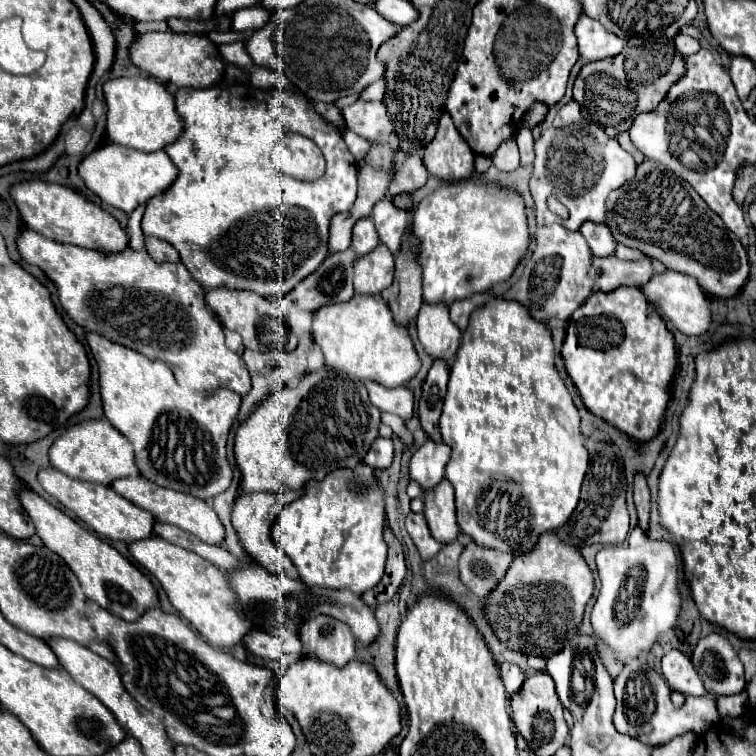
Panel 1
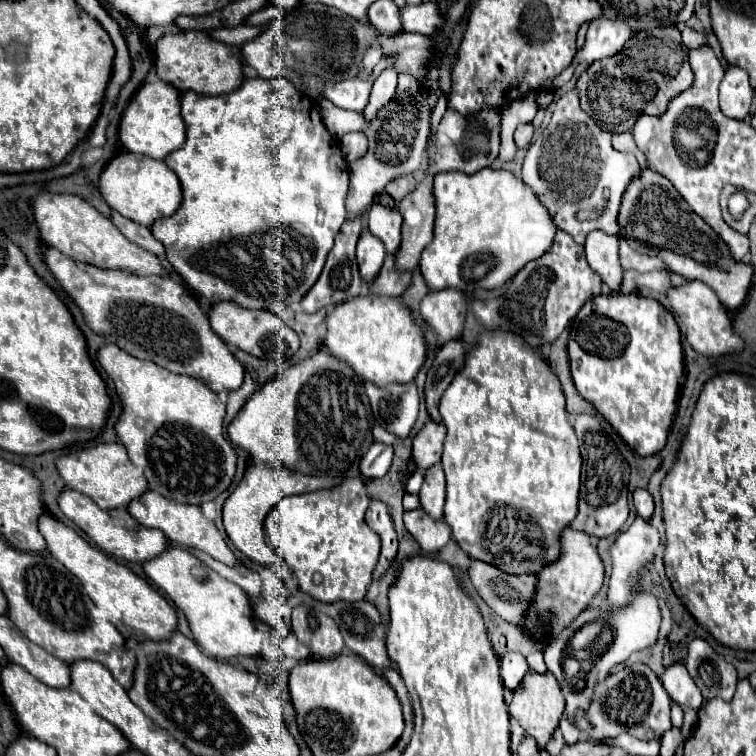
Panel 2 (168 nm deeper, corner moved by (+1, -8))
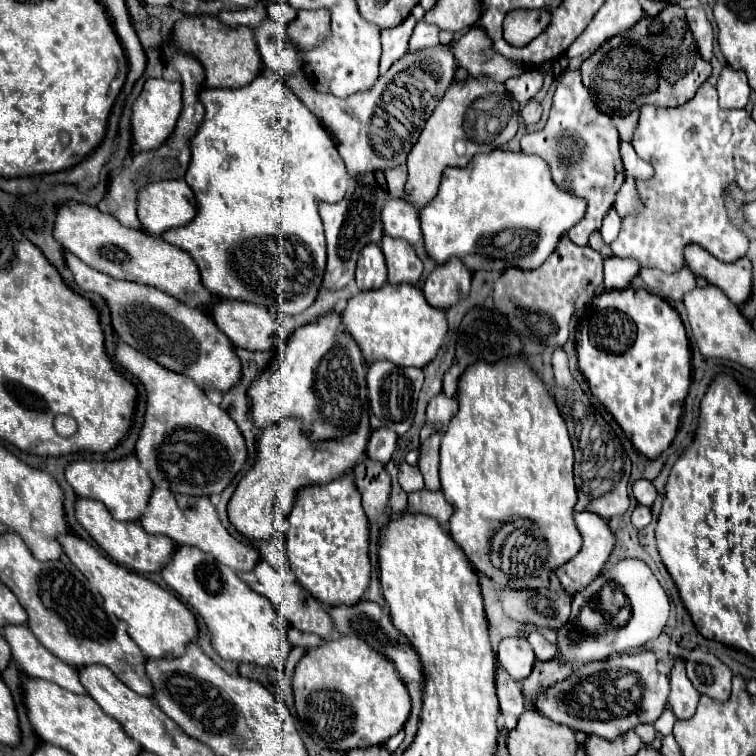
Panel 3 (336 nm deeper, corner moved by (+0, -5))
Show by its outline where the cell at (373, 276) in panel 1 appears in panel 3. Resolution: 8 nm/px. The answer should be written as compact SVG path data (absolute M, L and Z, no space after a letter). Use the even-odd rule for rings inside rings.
M382 237L382 251L388 265L388 283L416 285L422 275L422 261L416 257L414 249L406 241L392 241L392 237Z

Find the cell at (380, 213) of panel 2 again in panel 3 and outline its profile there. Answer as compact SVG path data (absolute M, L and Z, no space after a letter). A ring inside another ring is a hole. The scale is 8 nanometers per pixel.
M390 199L384 209L382 209L382 225L384 225L384 235L404 239L410 245L414 245L422 235L418 235L420 225L418 225L418 213L416 209L408 207L400 199Z

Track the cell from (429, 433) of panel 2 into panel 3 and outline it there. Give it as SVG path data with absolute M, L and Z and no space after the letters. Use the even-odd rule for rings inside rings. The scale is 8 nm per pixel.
M440 393L434 399L430 399L426 407L426 421L436 425L436 433L444 433L456 411L458 411L456 399L448 399L444 397L444 393Z

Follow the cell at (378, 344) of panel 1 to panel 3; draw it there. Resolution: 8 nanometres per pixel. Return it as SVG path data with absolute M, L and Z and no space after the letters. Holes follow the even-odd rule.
M384 285L372 291L360 291L348 299L342 311L342 327L362 349L366 363L390 361L398 367L424 367L444 343L448 321L446 313L432 309L416 285Z

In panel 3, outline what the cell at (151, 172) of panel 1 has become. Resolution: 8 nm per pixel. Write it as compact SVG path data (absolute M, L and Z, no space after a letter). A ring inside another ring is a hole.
M182 179L152 181L136 191L136 213L148 233L162 235L166 229L192 221L196 213L194 193Z

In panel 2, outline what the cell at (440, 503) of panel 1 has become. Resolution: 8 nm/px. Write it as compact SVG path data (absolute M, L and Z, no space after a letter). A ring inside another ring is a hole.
M441 464L435 468L427 468L423 486L419 490L421 508L431 514L433 518L443 518L443 504L445 504L445 474Z

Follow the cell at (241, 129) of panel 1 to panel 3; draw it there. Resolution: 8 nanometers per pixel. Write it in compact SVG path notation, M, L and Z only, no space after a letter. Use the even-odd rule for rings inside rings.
M258 75L250 85L240 87L240 89L202 89L200 103L204 105L204 119L198 125L196 133L188 141L190 165L184 175L184 181L194 191L198 211L196 211L196 217L188 225L178 227L178 229L168 229L166 233L162 233L162 239L184 249L186 253L190 253L194 257L194 261L198 263L200 275L202 275L202 283L212 295L224 297L224 299L240 299L240 301L256 303L262 307L278 305L284 315L298 315L314 303L320 283L322 283L324 267L326 267L326 239L324 239L322 219L318 215L318 201L326 201L326 203L342 201L344 193L346 193L346 185L348 185L346 165L336 149L336 141L328 133L328 129L320 123L320 119L296 97L296 93L276 77Z

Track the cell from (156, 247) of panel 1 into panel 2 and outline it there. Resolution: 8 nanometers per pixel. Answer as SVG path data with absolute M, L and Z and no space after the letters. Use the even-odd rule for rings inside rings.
M111 210L111 216L109 216L109 218L111 218L111 222L119 228L119 232L121 232L129 242L133 242L133 244L141 246L143 250L147 250L147 252L151 252L151 254L163 258L165 248L163 248L161 242L155 240L155 236L151 234L149 228L139 226L139 224L135 224L135 222L123 218L123 216L121 216L119 212L115 212L115 210Z

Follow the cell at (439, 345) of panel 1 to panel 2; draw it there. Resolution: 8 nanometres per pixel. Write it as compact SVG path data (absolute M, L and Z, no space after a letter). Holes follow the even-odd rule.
M455 288L429 292L421 300L421 318L427 326L435 330L437 340L441 344L461 338L465 314L467 314L465 294Z

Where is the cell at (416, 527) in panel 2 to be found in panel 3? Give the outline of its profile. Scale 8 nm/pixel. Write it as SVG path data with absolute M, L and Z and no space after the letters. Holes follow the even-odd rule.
M422 489L408 495L408 513L428 515L436 519L442 527L446 527L452 515L452 507L446 503L442 493L428 493L428 489Z

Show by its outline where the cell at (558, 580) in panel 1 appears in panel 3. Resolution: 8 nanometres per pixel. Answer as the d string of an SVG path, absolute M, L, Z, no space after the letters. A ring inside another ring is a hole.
M576 513L576 527L582 535L582 549L574 559L556 569L556 577L568 595L586 589L600 575L614 547L614 535L608 523L596 517L596 513Z

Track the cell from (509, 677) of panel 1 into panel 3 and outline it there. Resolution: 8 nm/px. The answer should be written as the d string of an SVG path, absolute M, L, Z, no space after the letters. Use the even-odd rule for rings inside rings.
M506 637L498 645L498 661L514 681L522 681L536 661L532 647L522 637Z

